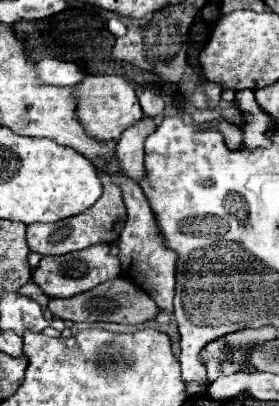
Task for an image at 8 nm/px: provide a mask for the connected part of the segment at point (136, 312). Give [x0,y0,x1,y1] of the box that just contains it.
[49,277,159,325]

